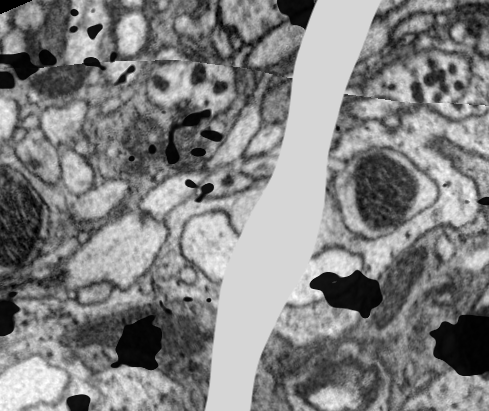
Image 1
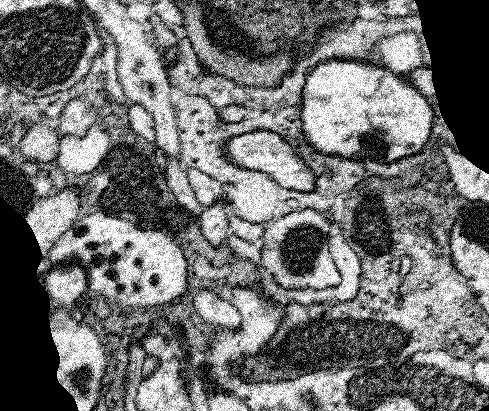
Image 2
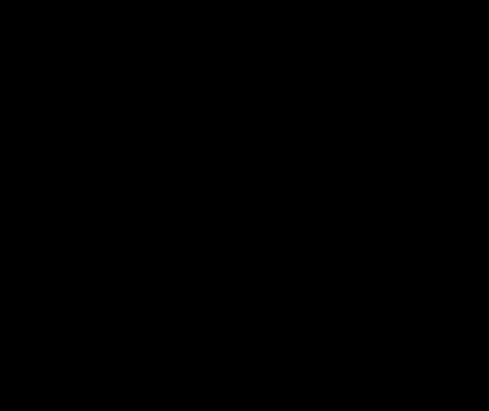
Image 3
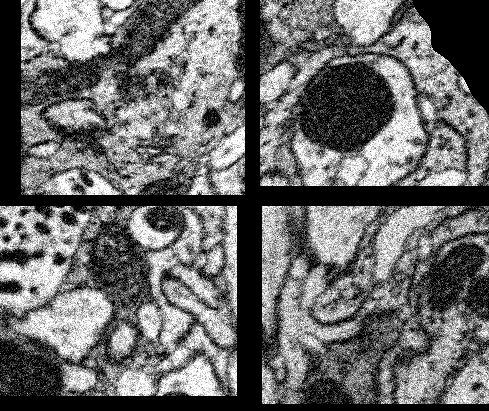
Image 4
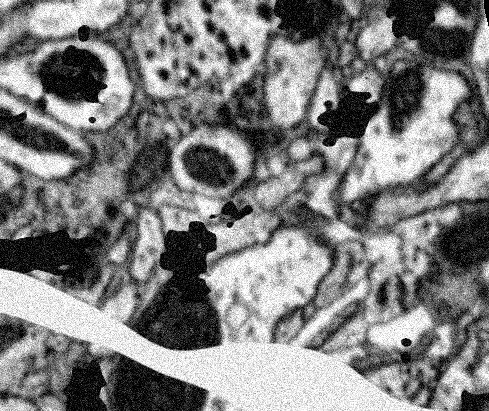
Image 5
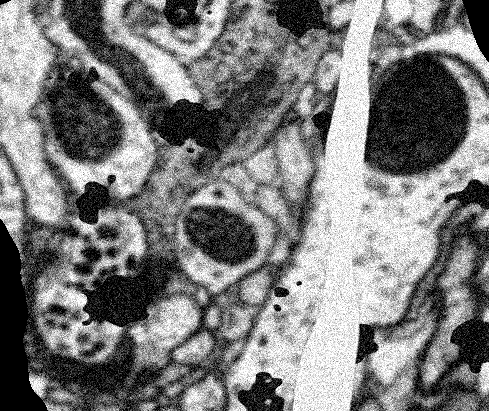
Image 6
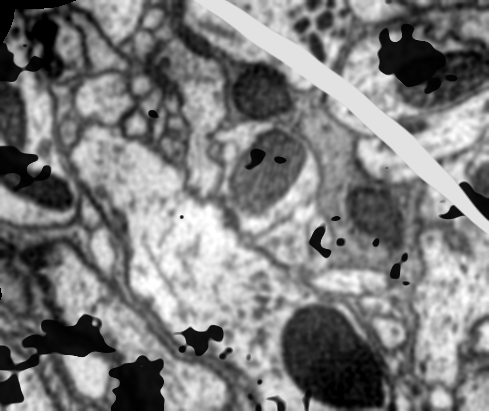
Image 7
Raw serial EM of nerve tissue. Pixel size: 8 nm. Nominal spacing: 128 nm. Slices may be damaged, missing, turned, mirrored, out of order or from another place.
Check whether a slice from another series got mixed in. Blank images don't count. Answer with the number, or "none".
none

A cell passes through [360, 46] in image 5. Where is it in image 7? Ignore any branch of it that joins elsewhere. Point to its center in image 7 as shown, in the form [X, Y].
[104, 58]

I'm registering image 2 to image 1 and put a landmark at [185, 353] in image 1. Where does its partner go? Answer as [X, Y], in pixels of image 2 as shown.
[283, 42]

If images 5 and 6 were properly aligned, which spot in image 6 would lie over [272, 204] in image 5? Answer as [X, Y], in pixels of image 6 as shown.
[285, 268]

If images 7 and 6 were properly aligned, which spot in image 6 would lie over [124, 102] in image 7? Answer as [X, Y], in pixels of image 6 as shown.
[206, 398]

